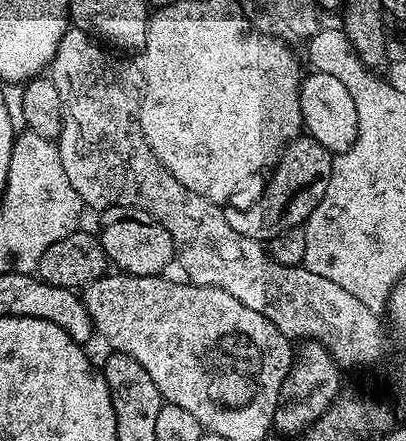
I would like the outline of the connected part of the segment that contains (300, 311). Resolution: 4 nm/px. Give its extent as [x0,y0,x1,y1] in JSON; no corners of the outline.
[48,28,384,368]

